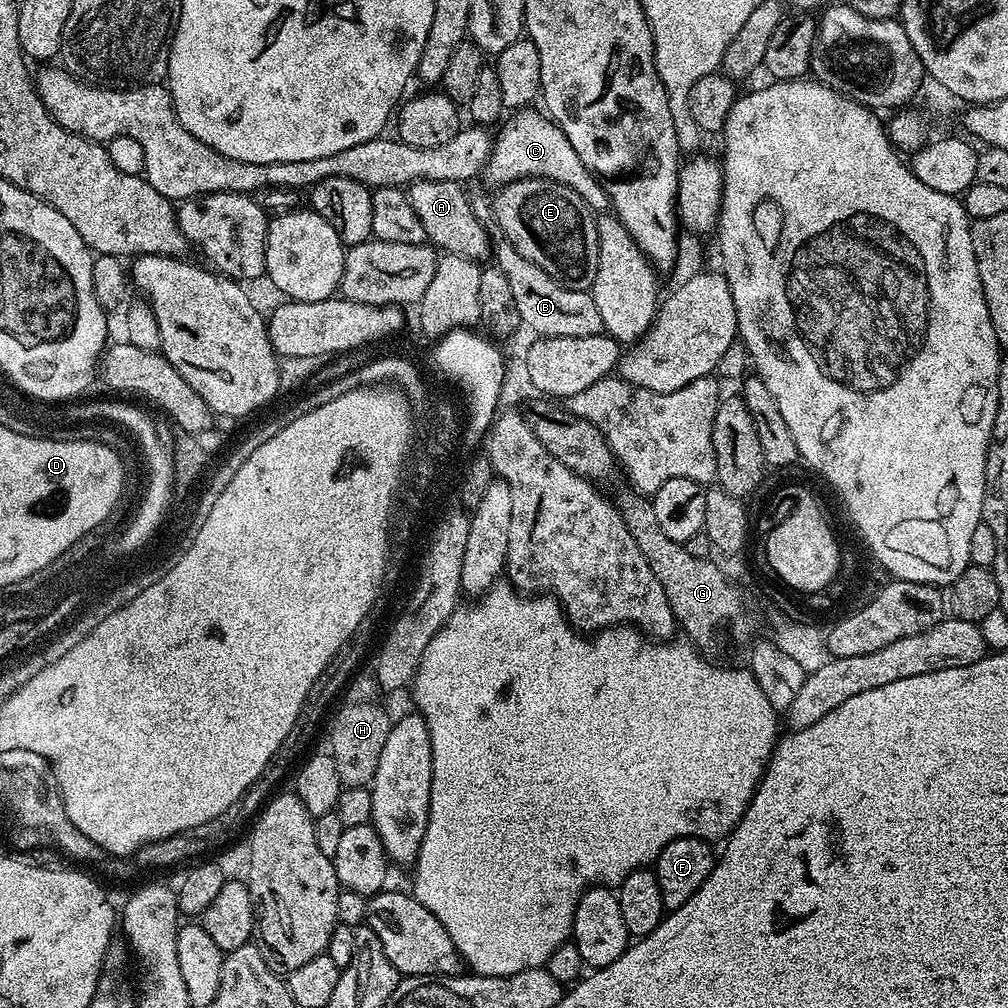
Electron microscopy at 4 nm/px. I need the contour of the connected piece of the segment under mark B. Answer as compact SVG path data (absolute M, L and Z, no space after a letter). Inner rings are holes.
M496 234L491 237L491 241L491 255L494 257L495 267L500 268L502 274L506 274L506 278L510 281L514 303L518 306L520 322L525 329L529 328L530 331L536 332L532 334L540 338L545 336L590 338L604 332L602 314L598 314L598 306L594 306L591 291L570 290L554 282L554 278L550 278L550 274L546 274L542 266L534 266L530 258L522 258L522 254L514 250L514 246L506 237Z

